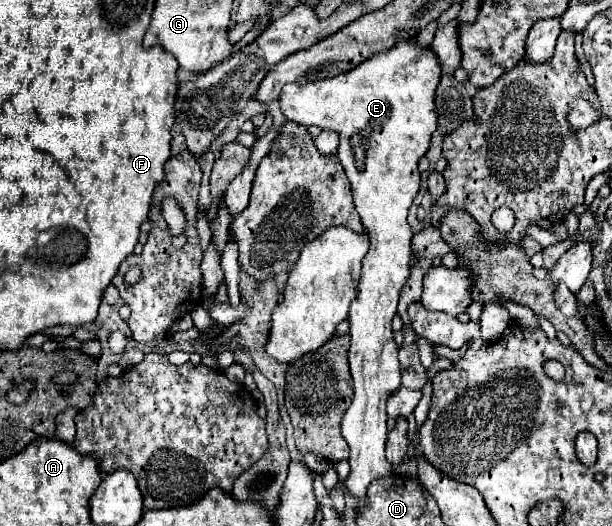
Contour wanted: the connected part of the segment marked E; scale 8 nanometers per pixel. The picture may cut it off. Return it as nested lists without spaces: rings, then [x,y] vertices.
[[[403,40],[401,44],[397,44],[397,48],[381,52],[373,56],[371,60],[365,60],[357,68],[345,74],[339,74],[335,78],[325,78],[321,82],[311,82],[305,86],[285,84],[279,96],[279,106],[287,120],[297,122],[301,126],[319,126],[323,130],[335,130],[337,134],[341,134],[341,144],[339,144],[337,154],[343,154],[339,156],[339,160],[351,182],[357,212],[371,240],[371,248],[367,256],[363,258],[359,296],[351,302],[351,308],[349,308],[349,322],[351,322],[349,366],[351,366],[355,396],[341,420],[341,434],[347,440],[349,450],[351,450],[349,454],[351,472],[345,484],[347,484],[349,494],[357,500],[365,498],[367,488],[373,480],[381,476],[389,476],[389,472],[393,472],[391,464],[385,458],[385,440],[387,440],[385,402],[387,402],[387,396],[401,386],[401,372],[399,372],[399,360],[397,360],[397,344],[391,332],[391,320],[397,314],[399,292],[405,286],[405,280],[409,278],[413,230],[407,224],[407,210],[413,204],[413,198],[421,182],[417,160],[427,152],[431,134],[437,128],[433,96],[435,96],[435,88],[439,80],[441,80],[441,66],[435,54],[429,48],[417,46],[415,40]]]

